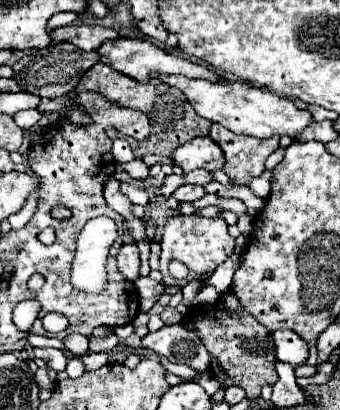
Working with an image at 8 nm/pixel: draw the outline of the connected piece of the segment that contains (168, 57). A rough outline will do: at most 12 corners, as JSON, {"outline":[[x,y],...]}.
{"outline":[[117,38],[97,48],[101,62],[147,82],[149,74],[219,80],[149,40]]}

